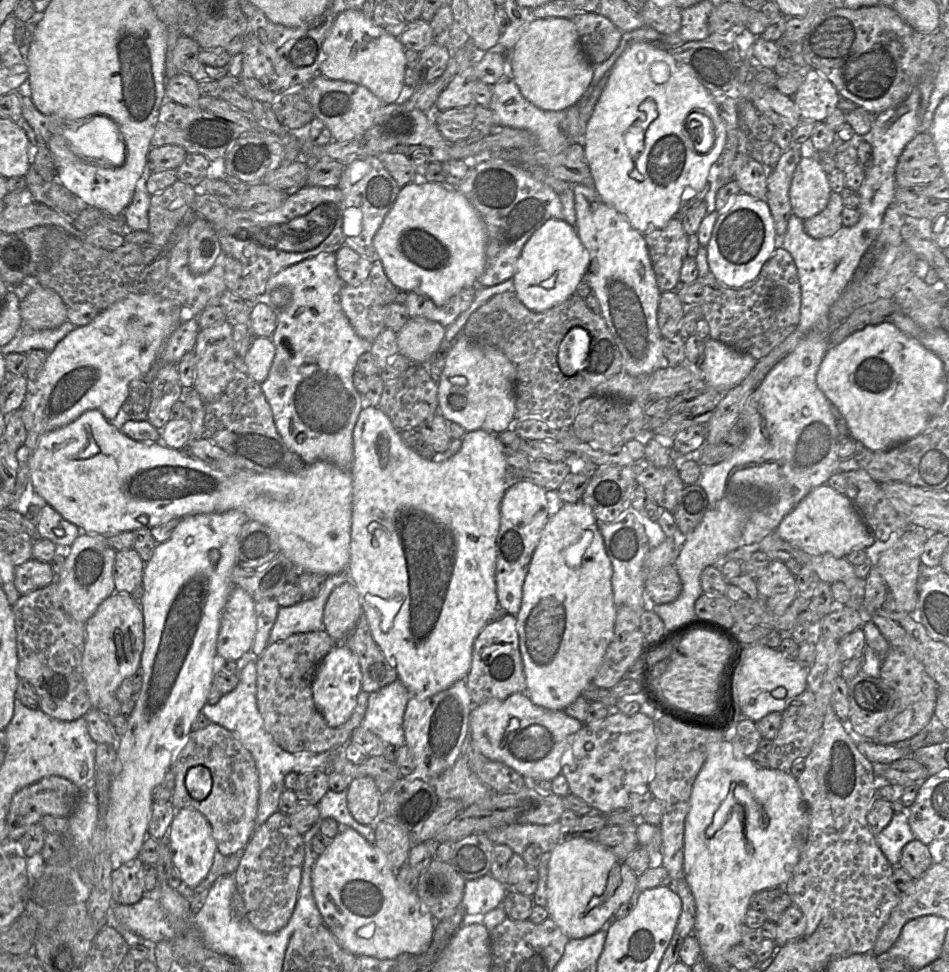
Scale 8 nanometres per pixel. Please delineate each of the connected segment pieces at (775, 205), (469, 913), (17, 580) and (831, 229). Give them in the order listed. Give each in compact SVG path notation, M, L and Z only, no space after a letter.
M791 141L791 146L782 151L776 165L773 168L768 168L765 201L773 217L778 238L784 236L792 214L789 190L794 171L803 158L800 152L801 145L801 143Z
M490 873L465 882L461 908L465 913L464 923L481 922L484 914L500 907L508 891L508 886L496 880Z
M30 559L15 567L14 584L20 595L45 587L55 580L49 562Z
M831 192L827 206L815 216L804 220L804 230L812 238L834 235L843 225L841 214L844 205L840 194Z

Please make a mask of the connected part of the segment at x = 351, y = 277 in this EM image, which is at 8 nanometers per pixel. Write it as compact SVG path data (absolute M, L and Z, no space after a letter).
M346 245L339 248L335 255L337 273L344 284L358 286L369 278L372 268L370 259Z

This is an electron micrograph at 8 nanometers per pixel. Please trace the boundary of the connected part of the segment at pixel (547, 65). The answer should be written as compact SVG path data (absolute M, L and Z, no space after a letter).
M534 19L505 56L508 59L507 71L522 96L545 111L564 111L576 105L593 77L594 65L582 49L577 29L571 19Z

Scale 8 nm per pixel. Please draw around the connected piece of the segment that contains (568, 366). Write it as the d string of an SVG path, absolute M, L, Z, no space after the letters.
M578 326L571 328L563 336L557 353L558 366L563 374L573 376L583 368L590 341L587 330Z

